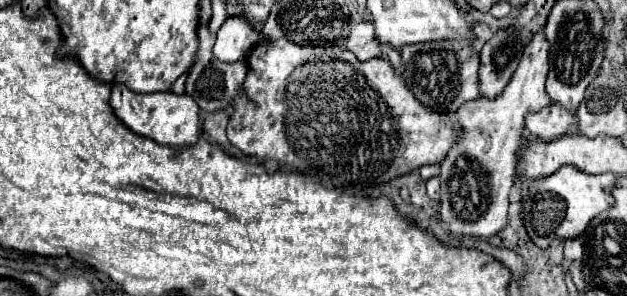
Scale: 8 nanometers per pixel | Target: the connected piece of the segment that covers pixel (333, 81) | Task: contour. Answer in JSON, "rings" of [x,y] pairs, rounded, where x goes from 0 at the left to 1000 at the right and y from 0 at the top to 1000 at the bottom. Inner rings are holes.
{"rings":[[[442,132],[416,139],[394,186],[394,226],[394,334],[381,328],[372,348],[375,375],[362,422],[365,476],[394,524],[461,557],[525,639],[569,652],[656,584],[671,557],[700,557],[713,530],[713,503],[732,476],[732,436],[719,436],[713,389],[671,355],[614,199],[576,213],[544,159],[480,159]]]}

